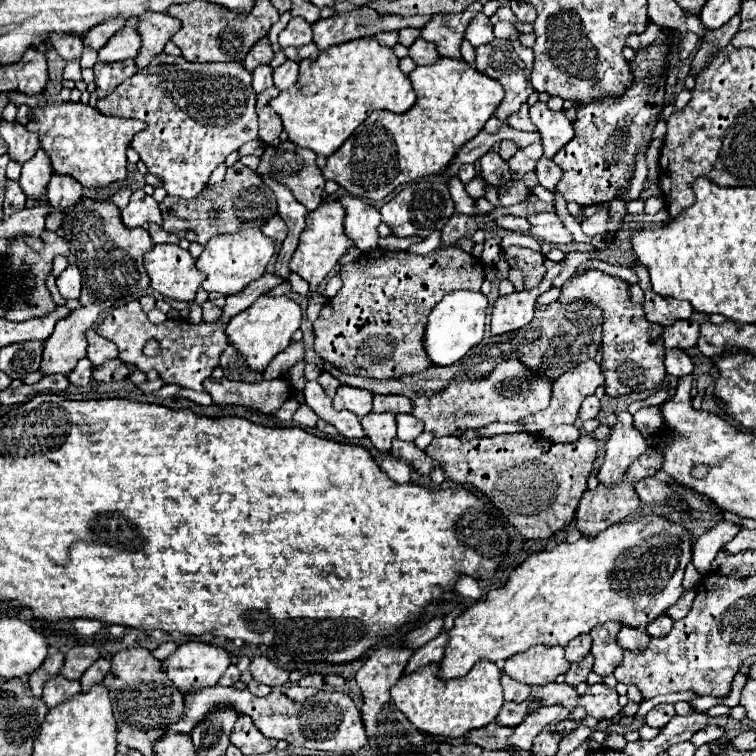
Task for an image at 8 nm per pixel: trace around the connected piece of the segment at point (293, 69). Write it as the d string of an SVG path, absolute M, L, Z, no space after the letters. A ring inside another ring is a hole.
M286 60L280 68L274 70L274 86L278 90L292 88L296 84L296 78L298 78L298 64L296 62Z

